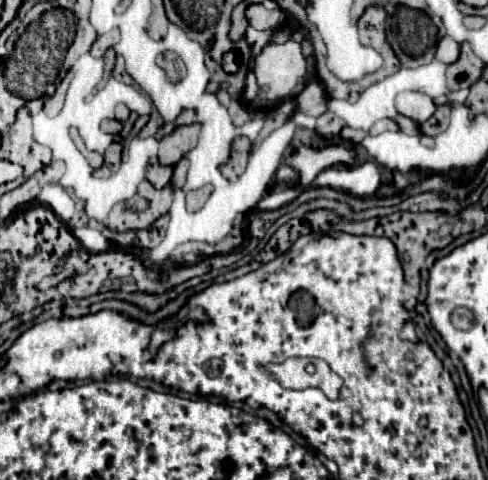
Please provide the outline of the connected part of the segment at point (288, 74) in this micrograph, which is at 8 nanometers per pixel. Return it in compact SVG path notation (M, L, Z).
M292 40L286 44L268 44L254 60L254 74L258 90L268 100L288 96L306 74L306 58L300 44Z

